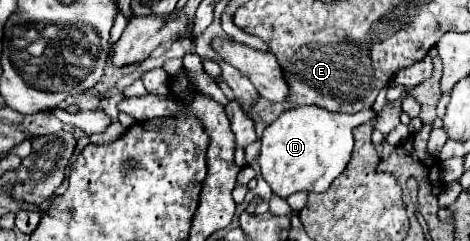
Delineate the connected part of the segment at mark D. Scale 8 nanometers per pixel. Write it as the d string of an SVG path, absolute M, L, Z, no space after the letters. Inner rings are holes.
M298 106L282 112L262 134L262 152L258 164L264 180L272 186L272 192L282 198L288 198L300 190L328 190L332 180L342 174L350 162L354 148L352 130L376 116L373 109L365 109L358 114L340 114L314 106Z

